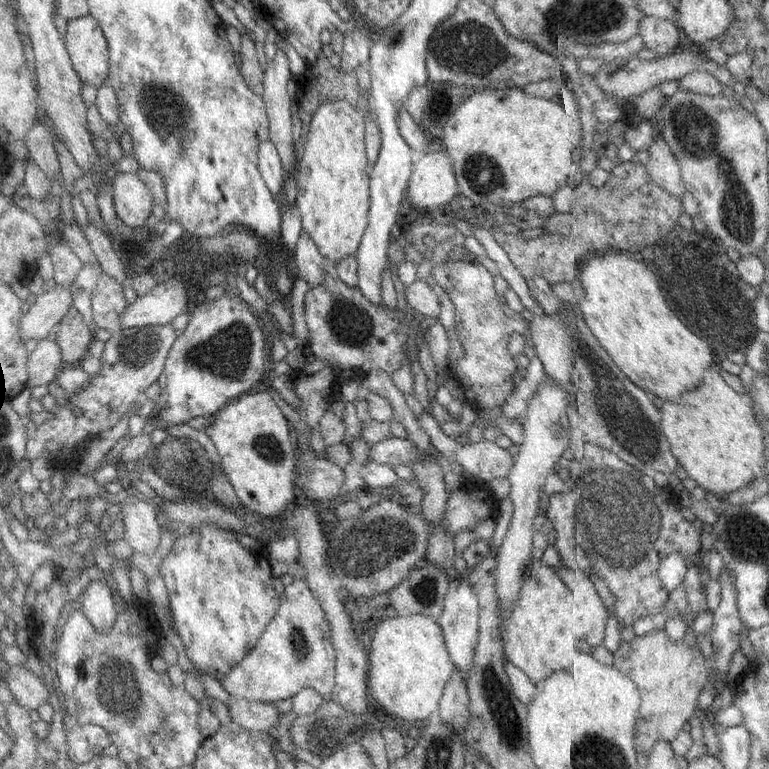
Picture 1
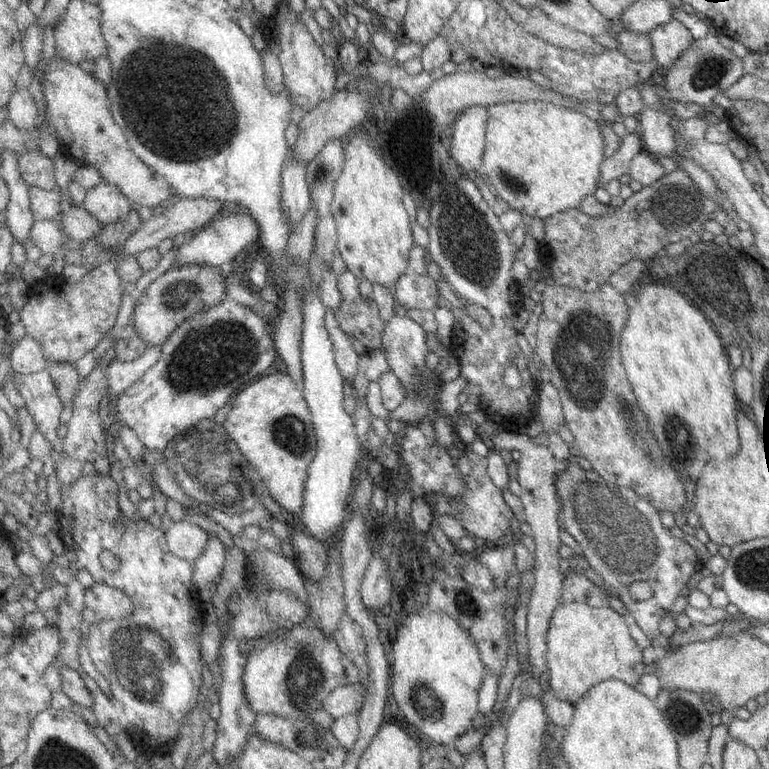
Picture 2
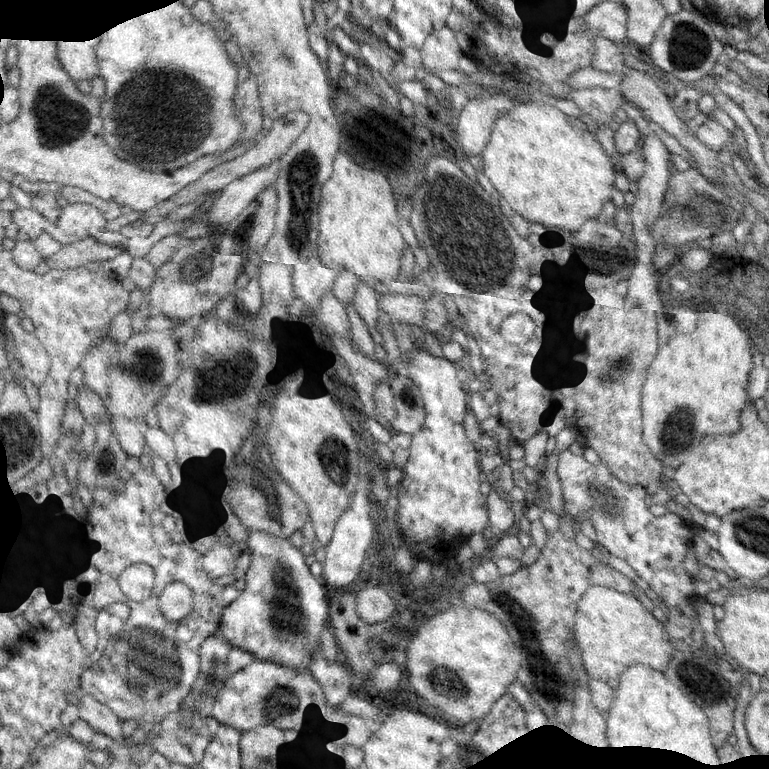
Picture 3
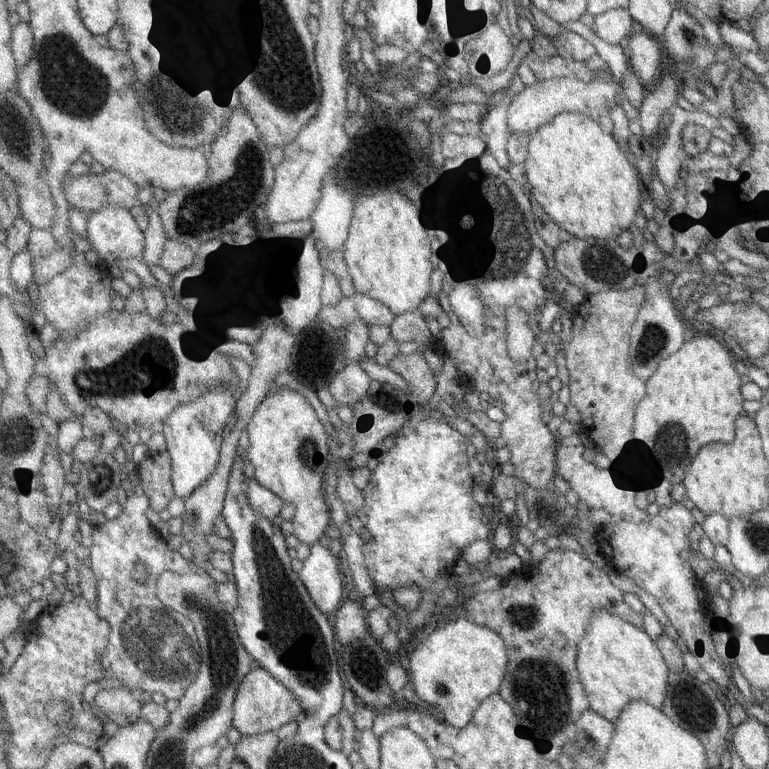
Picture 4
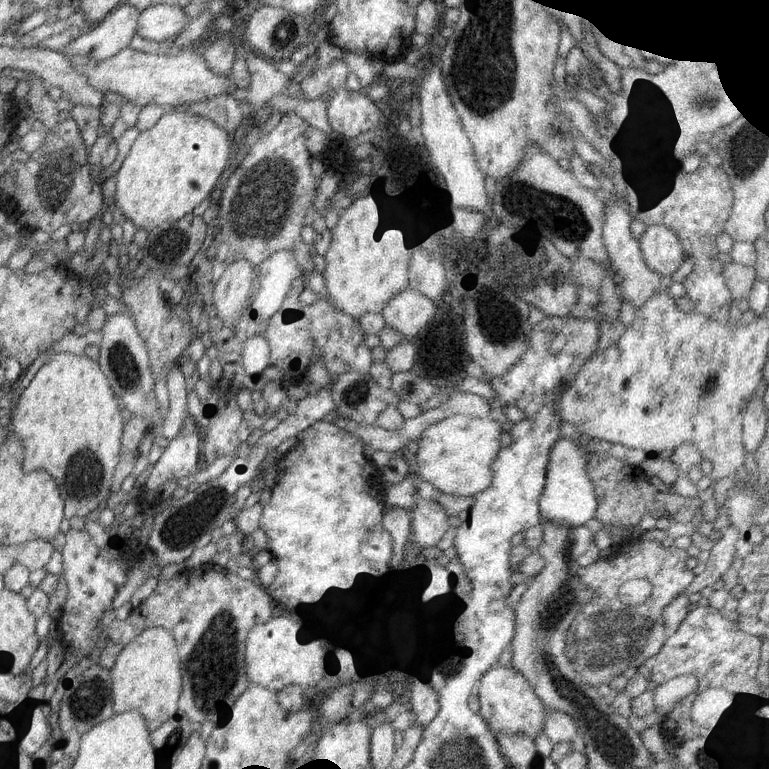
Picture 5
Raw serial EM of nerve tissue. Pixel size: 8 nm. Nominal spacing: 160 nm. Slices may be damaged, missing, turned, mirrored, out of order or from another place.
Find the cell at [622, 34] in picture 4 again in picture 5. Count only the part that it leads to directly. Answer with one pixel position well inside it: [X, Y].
[158, 24]

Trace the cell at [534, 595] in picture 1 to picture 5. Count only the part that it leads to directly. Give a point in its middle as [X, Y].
[146, 678]

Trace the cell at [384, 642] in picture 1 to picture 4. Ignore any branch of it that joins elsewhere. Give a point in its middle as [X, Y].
[461, 665]

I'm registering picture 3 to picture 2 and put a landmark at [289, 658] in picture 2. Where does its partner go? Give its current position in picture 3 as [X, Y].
[283, 656]

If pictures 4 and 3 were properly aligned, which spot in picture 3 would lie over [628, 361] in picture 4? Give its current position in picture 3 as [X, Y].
[649, 355]

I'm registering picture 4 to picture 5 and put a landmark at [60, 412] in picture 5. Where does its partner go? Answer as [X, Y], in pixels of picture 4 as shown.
[711, 403]

